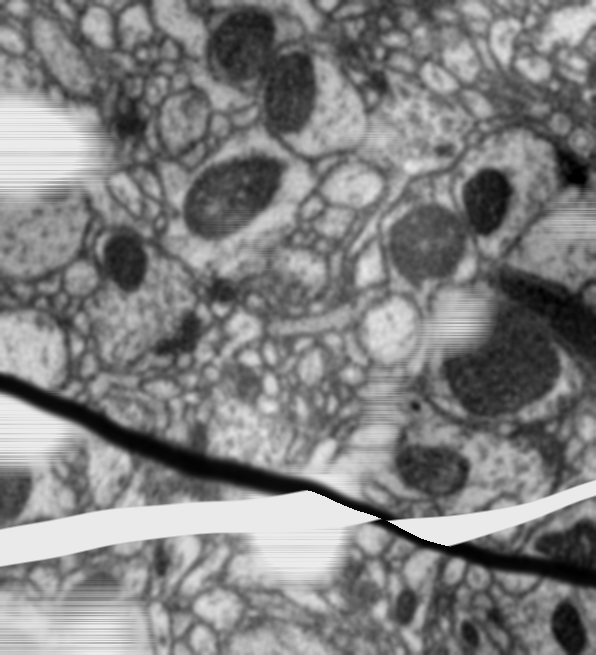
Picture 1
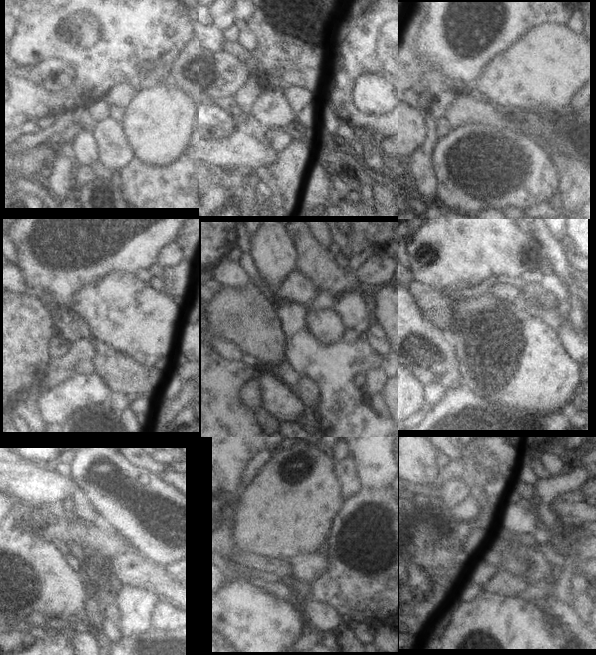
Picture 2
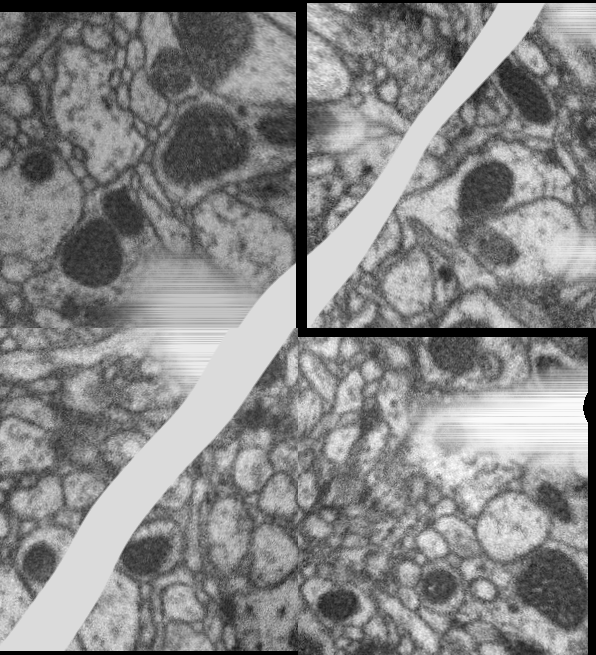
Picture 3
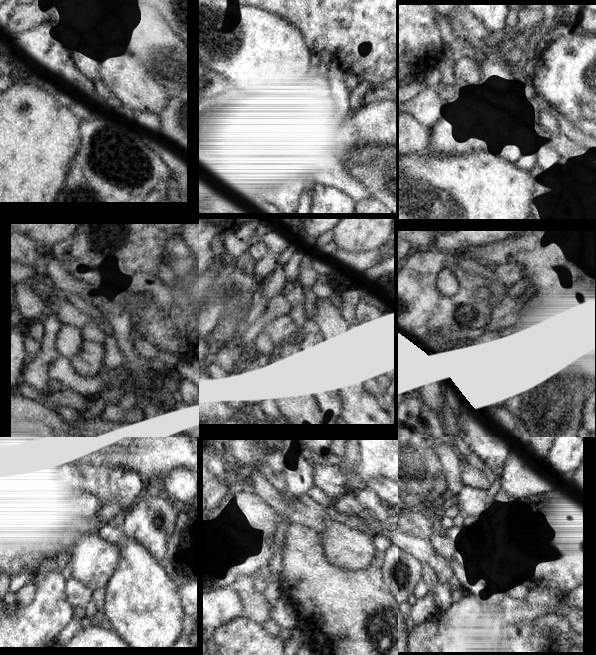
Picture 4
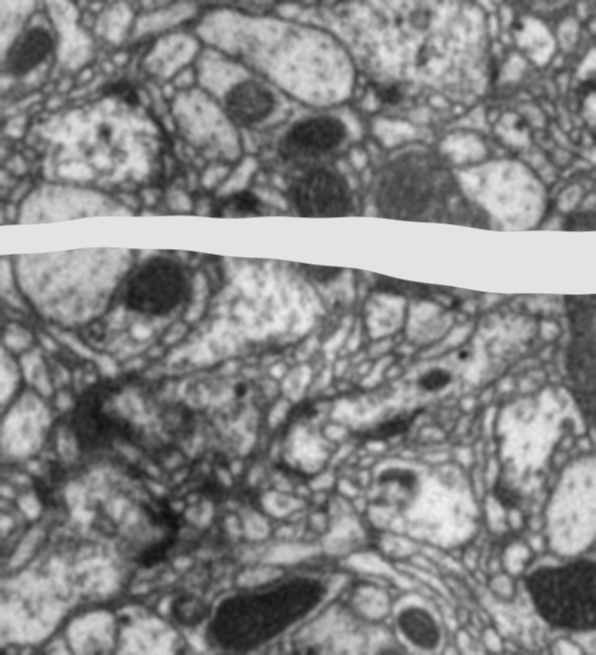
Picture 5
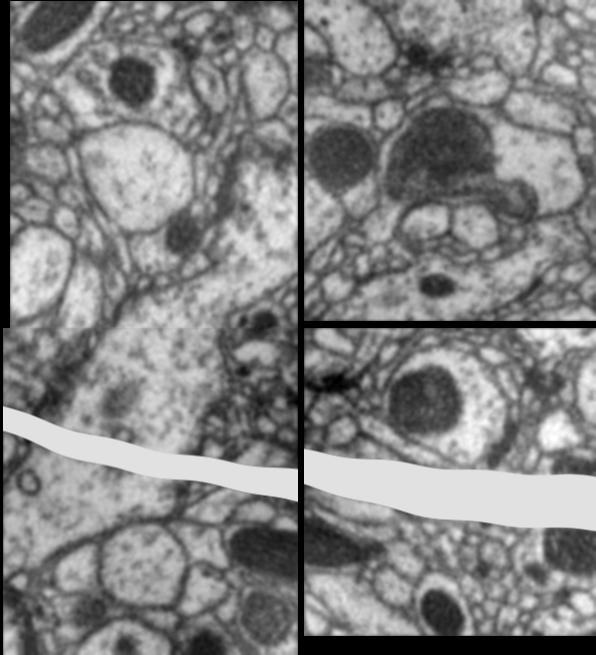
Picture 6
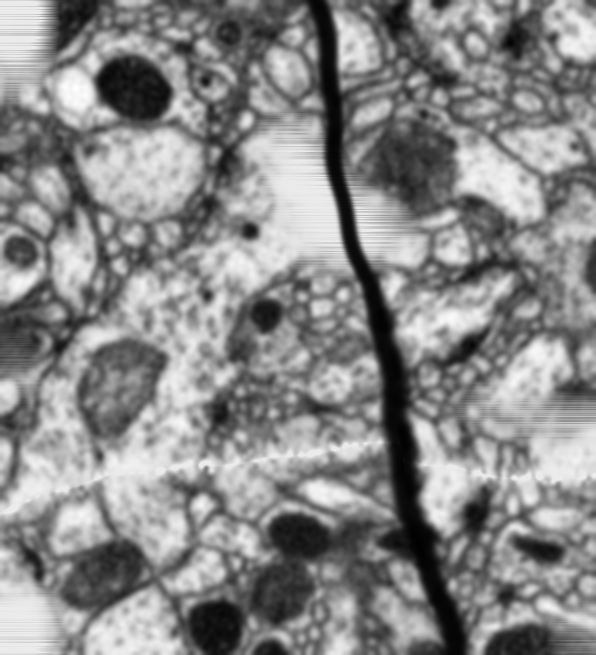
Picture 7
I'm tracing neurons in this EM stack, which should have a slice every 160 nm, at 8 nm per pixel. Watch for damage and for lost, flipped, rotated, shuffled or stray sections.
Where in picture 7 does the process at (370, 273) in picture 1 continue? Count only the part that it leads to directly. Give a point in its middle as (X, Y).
(412, 251)

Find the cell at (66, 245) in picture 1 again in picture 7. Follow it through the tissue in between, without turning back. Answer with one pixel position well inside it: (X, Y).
(149, 176)

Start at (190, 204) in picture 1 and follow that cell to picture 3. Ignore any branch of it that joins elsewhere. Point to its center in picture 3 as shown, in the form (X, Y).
(210, 141)

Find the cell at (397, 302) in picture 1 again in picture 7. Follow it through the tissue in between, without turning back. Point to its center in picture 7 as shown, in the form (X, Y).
(452, 246)

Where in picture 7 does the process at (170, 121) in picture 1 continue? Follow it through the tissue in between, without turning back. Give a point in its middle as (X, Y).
(288, 69)

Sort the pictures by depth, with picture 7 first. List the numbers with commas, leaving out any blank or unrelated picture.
7, 6, 5, 4, 3, 2, 1

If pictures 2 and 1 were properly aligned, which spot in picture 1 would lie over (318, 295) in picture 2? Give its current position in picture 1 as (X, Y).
(115, 0)

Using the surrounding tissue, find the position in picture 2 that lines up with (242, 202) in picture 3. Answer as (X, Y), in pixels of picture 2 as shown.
(130, 273)

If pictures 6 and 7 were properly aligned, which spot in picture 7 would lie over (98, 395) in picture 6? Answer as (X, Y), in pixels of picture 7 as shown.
(97, 377)

